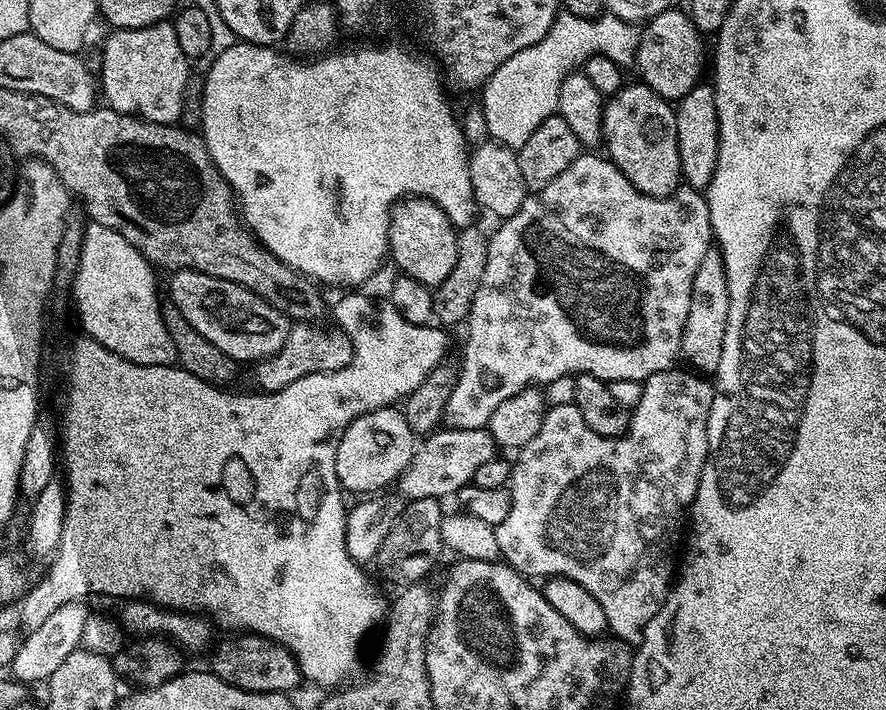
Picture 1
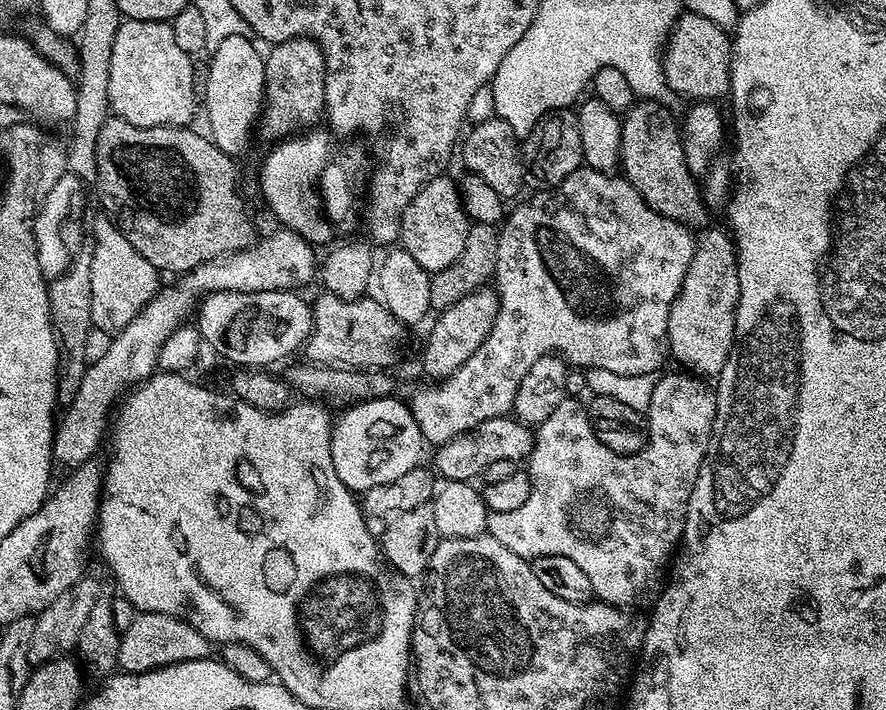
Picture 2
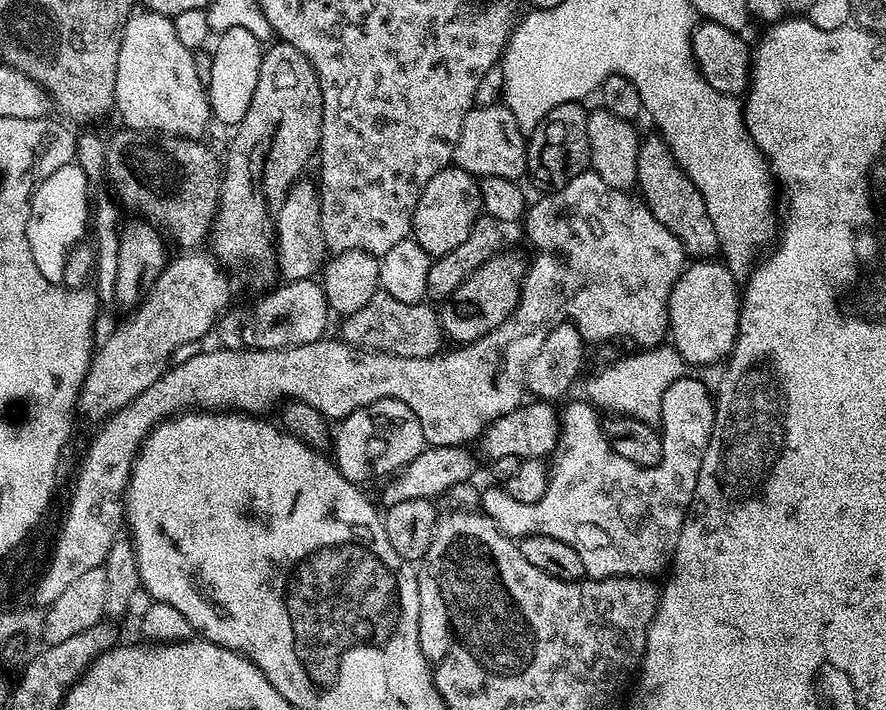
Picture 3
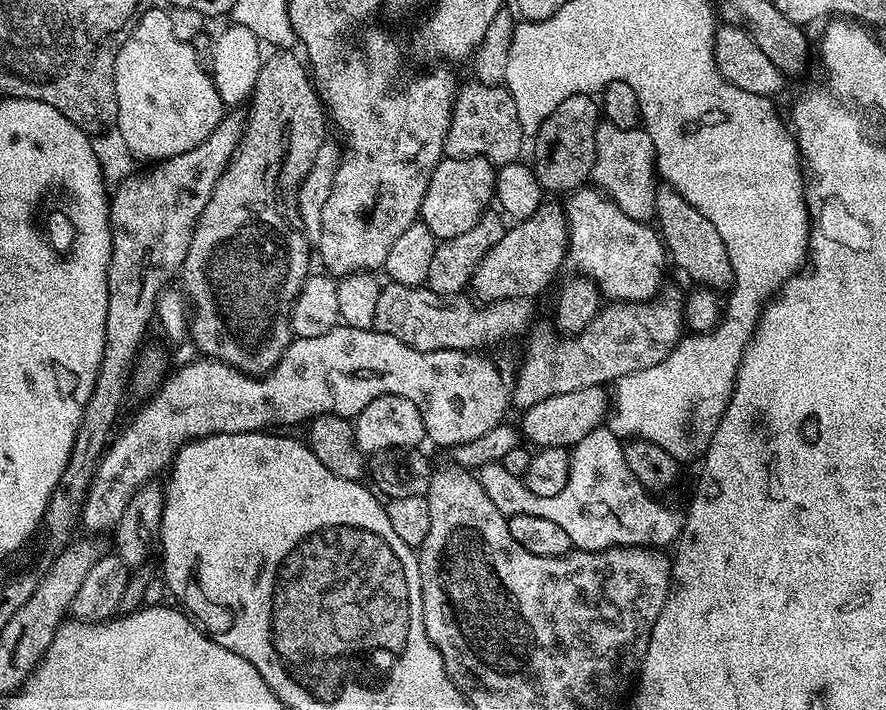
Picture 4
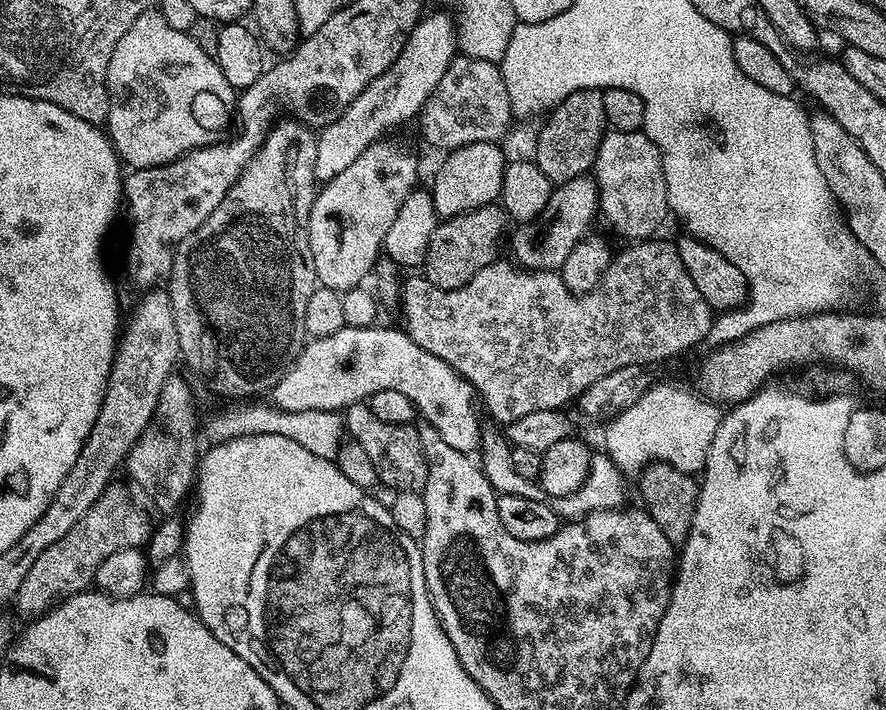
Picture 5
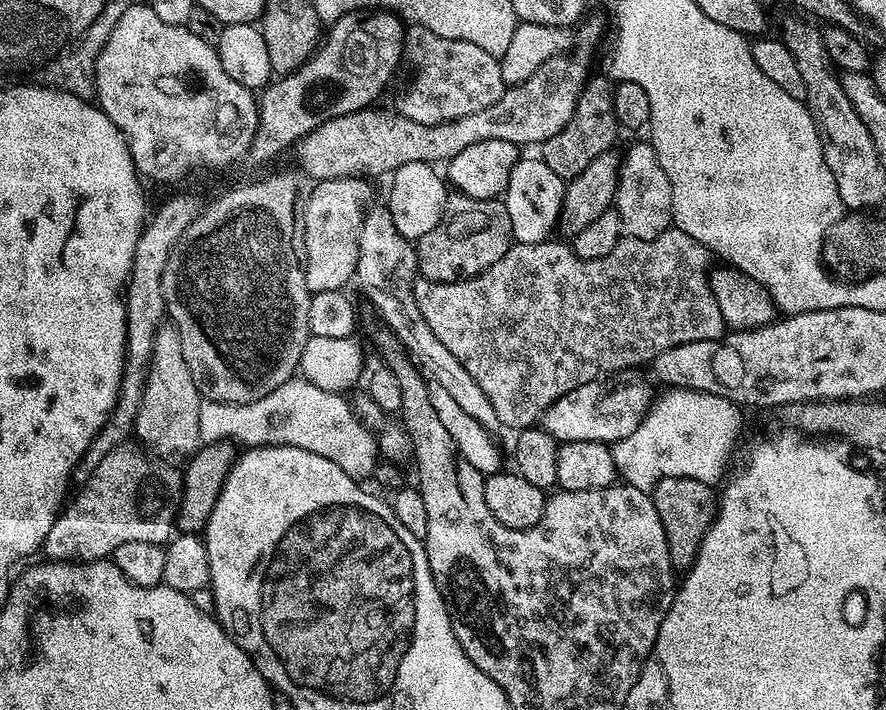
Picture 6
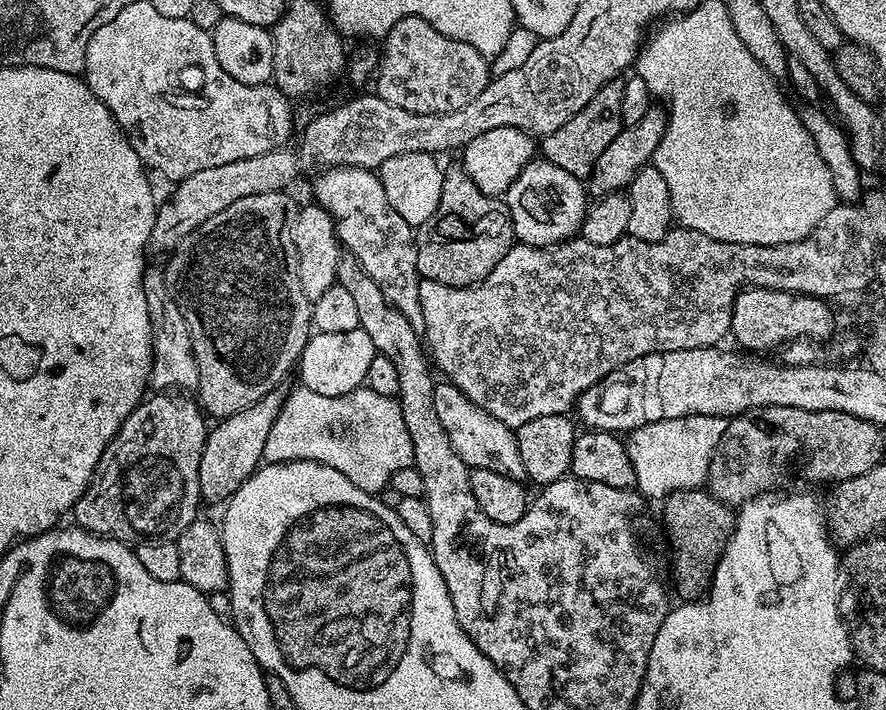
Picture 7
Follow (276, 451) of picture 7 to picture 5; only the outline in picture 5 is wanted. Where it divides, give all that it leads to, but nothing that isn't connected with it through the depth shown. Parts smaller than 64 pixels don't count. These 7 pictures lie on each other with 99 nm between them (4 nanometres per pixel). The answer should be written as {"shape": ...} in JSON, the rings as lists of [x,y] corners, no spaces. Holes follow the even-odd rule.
{"shape":[[[254,402],[252,406],[240,406],[238,408],[234,408],[232,410],[228,410],[226,412],[222,412],[216,415],[206,426],[206,432],[209,436],[209,441],[213,443],[224,443],[228,440],[237,440],[238,437],[246,437],[246,436],[257,436],[258,434],[279,434],[284,438],[290,438],[291,441],[297,442],[298,445],[303,446],[306,450],[309,450],[312,454],[317,454],[318,457],[326,457],[328,459],[335,459],[340,449],[340,446],[344,440],[344,423],[343,419],[335,412],[328,412],[328,411],[282,411],[280,408],[277,408],[273,405],[267,404],[256,404],[260,402]]]}

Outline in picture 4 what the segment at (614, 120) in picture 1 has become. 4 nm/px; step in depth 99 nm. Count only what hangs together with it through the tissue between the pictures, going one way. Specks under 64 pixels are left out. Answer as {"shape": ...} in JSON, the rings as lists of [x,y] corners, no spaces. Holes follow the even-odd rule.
{"shape":[[[667,186],[657,187],[655,227],[658,229],[660,239],[663,240],[667,255],[693,280],[693,285],[713,290],[731,289],[732,267],[730,254],[726,254],[726,246],[714,230],[714,222],[710,218],[698,214],[682,194]]]}

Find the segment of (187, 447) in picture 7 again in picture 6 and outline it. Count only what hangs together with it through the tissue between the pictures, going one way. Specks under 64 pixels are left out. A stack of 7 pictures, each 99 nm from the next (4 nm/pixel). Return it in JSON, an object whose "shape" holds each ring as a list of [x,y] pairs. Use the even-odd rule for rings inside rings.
{"shape":[[[125,442],[110,450],[106,458],[102,458],[102,462],[92,469],[87,477],[89,480],[76,501],[73,504],[71,501],[60,515],[53,519],[50,534],[44,535],[42,541],[42,552],[48,555],[45,557],[49,561],[106,560],[111,557],[114,550],[118,550],[118,546],[122,546],[122,542],[154,542],[164,546],[172,539],[180,499],[183,496],[184,473],[179,467],[152,468],[151,462],[147,460],[149,457],[139,447],[131,448],[130,445],[131,443]]]}

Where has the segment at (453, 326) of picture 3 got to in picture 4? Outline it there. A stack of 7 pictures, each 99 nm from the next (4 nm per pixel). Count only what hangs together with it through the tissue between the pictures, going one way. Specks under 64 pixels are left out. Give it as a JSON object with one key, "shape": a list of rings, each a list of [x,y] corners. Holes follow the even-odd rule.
{"shape":[[[545,202],[530,218],[507,227],[497,245],[487,251],[472,276],[471,295],[480,302],[533,298],[565,265],[567,252],[568,223],[563,217],[563,207]]]}

